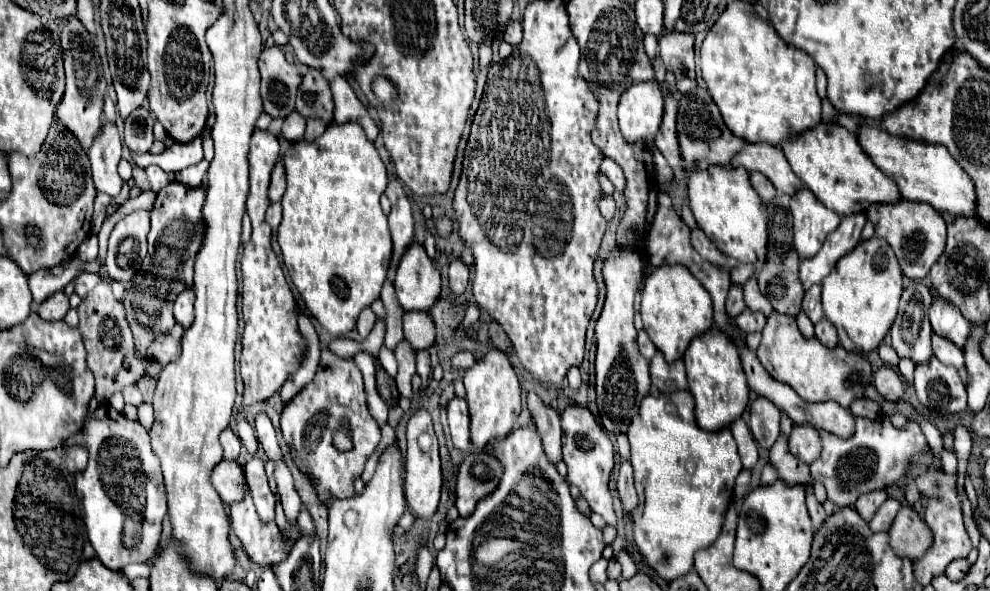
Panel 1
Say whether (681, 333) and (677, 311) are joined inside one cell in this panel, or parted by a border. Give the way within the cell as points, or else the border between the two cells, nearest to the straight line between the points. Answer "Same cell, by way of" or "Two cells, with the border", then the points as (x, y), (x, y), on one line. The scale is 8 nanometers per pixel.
Same cell, by way of (678, 326)

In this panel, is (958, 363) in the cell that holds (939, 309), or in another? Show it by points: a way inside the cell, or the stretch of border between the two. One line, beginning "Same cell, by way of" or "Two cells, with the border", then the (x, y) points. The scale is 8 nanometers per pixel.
Two cells, with the border (934, 334), (941, 335), (941, 337), (946, 337), (947, 339), (950, 339), (951, 341), (953, 341), (955, 345), (957, 345), (957, 347), (963, 349)

